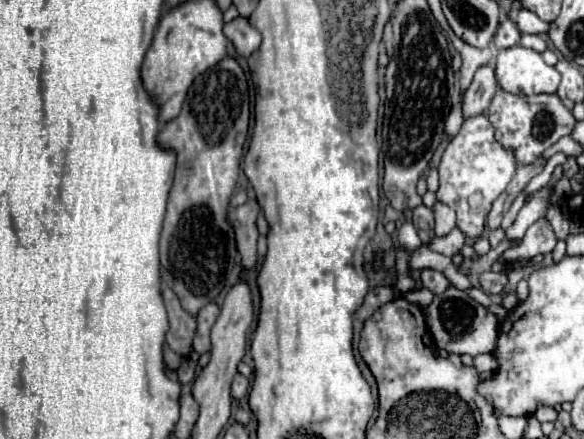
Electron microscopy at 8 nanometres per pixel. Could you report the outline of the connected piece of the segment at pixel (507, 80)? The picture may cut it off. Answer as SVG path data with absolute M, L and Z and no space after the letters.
M521 45L499 51L495 75L499 87L515 95L555 93L561 81L559 71L549 67L541 53Z

